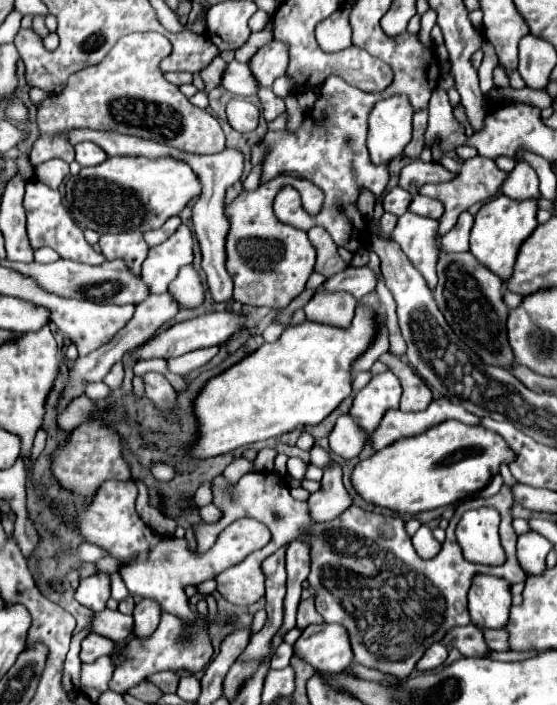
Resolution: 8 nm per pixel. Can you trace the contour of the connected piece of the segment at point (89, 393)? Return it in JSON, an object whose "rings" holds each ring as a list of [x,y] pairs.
{"rings":[[[103,382],[89,383],[85,388],[85,395],[94,401],[106,398],[110,389]]]}

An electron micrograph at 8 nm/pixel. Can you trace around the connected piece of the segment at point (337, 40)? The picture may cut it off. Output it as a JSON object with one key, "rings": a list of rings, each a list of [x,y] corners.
{"rings":[[[349,5],[337,9],[331,17],[321,21],[315,29],[316,40],[325,53],[335,53],[351,45]]]}

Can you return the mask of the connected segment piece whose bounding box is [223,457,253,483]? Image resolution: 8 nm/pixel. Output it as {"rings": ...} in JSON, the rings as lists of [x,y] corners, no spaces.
{"rings":[[[239,457],[239,459],[235,459],[225,471],[223,471],[223,475],[229,479],[229,481],[239,481],[245,473],[251,473],[253,471],[253,461],[247,461],[247,459],[243,459],[243,457]]]}

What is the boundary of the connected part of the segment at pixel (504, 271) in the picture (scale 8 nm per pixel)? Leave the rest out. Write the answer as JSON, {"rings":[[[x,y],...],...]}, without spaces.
{"rings":[[[499,195],[493,201],[487,201],[475,215],[475,225],[471,229],[471,253],[475,259],[491,269],[491,273],[499,275],[501,281],[507,281],[513,273],[513,265],[523,241],[535,231],[537,227],[537,201],[513,201],[507,195]]]}

